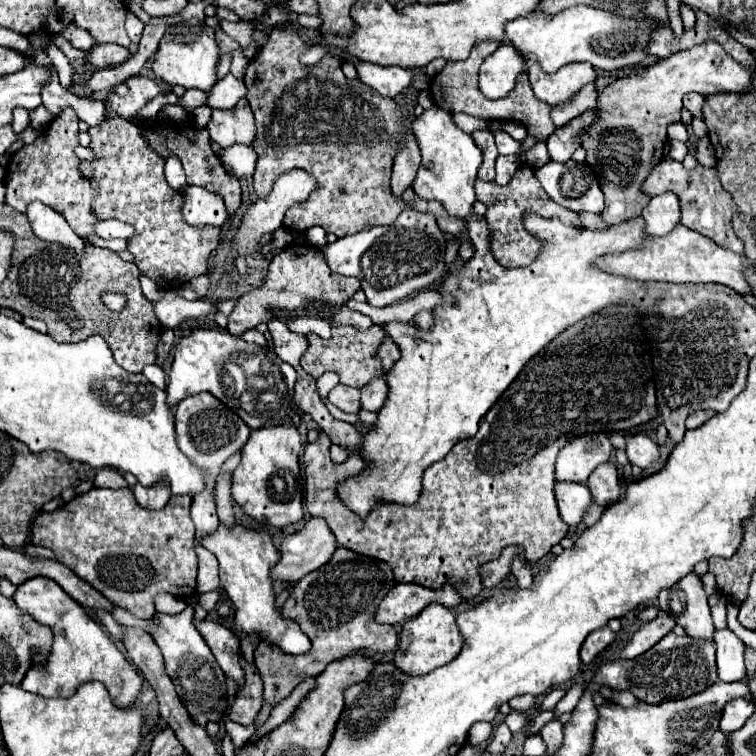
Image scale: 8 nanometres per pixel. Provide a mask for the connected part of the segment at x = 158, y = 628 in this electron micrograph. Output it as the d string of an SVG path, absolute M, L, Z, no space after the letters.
M188 606L184 612L174 614L174 616L156 612L156 616L152 616L154 630L150 632L150 636L152 636L152 640L156 640L156 646L160 648L162 658L164 658L166 674L174 682L176 692L178 692L180 700L184 702L186 710L190 712L192 720L200 726L206 726L210 720L220 722L220 718L226 712L226 680L224 680L222 668L218 666L218 662L214 660L210 648L208 648L208 644L194 628L192 616L194 616L192 606Z

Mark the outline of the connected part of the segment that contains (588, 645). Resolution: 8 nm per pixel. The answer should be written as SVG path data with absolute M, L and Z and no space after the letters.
M608 626L590 632L590 636L588 636L588 638L584 640L584 644L582 644L580 660L582 660L584 664L592 662L594 656L596 656L598 652L602 652L602 650L612 642L612 640L614 640L614 632L612 632Z

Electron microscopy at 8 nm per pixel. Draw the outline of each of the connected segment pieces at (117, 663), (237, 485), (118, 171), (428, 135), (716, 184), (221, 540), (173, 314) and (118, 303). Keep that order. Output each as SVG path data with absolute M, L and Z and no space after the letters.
M40 576L30 578L26 584L18 586L14 600L18 608L28 612L34 620L50 626L54 636L58 636L58 656L32 656L32 666L20 684L26 692L34 692L44 698L68 698L78 690L80 684L98 680L110 690L112 702L118 708L128 708L136 702L142 688L142 676L132 668L132 664L104 634L104 630L86 614L86 610L76 600L72 600L54 580Z
M266 426L252 430L250 440L242 448L242 462L234 470L232 480L232 498L242 506L246 516L282 528L292 522L302 520L302 490L292 482L292 472L300 472L298 458L302 450L300 432L294 426Z
M106 108L106 120L98 126L88 128L90 134L90 150L94 152L96 160L82 160L80 170L82 176L86 176L96 188L96 200L94 200L94 216L98 220L116 218L120 222L126 222L134 228L134 236L128 240L128 252L134 256L134 264L140 268L144 276L156 282L160 290L178 290L182 284L190 282L190 278L206 274L206 258L210 254L210 248L218 248L220 244L220 228L216 226L190 226L182 218L182 192L176 192L168 186L164 178L164 158L158 156L150 144L146 144L146 138L142 136L142 130L116 114L112 108Z
M438 106L424 110L424 114L412 122L412 130L422 154L422 164L418 168L418 176L412 184L412 190L422 200L438 200L450 216L466 218L472 212L472 204L476 200L474 180L482 164L482 152L474 144L472 136L462 132L452 122L450 114Z
M664 158L660 164L656 164L652 168L650 176L644 180L642 192L646 192L650 198L654 198L656 194L674 192L680 198L680 208L682 208L680 222L686 228L714 240L722 248L744 254L744 244L742 244L742 240L736 238L736 234L732 230L732 224L730 224L732 214L736 214L738 208L736 208L732 196L722 188L716 168L704 168L704 166L698 164L694 170L688 172L680 162L674 162L672 158Z
M234 522L230 528L220 524L216 532L202 538L202 546L220 562L220 586L234 604L234 630L244 630L248 634L256 632L260 638L278 644L288 654L304 654L310 648L308 636L296 622L282 618L282 610L274 608L270 570L280 560L280 552L274 548L268 532L246 528L242 522Z
M168 292L160 302L154 304L154 312L156 318L166 324L168 328L176 328L178 324L182 324L188 318L198 318L198 316L208 316L214 312L222 312L229 316L235 306L237 300L230 299L220 301L216 306L208 300L196 300L196 302L188 302L184 298L180 298L174 292Z
M104 292L102 302L104 302L106 308L110 308L112 312L120 312L120 308L126 306L126 298L122 298L122 294L114 294L114 292Z

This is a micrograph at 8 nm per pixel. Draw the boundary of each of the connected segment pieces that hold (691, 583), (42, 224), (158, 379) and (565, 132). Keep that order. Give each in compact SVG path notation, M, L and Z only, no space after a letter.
M694 572L686 574L672 588L660 592L658 606L664 612L672 614L676 624L680 624L686 630L686 634L698 640L712 640L714 626L710 618L710 608L700 576L696 576Z
M30 202L26 208L26 216L34 234L46 242L62 242L74 248L78 254L84 252L84 240L68 226L68 222L52 208L42 202Z
M156 364L145 366L144 370L142 370L142 374L144 374L154 386L158 386L158 388L162 390L166 388L166 382L164 382L164 370L162 370L160 366L156 366Z
M588 112L588 114L576 116L574 120L570 120L570 124L564 124L562 128L556 128L556 132L546 140L550 160L568 162L572 152L576 148L580 148L580 136L582 136L584 128L588 128L594 122L594 118L596 118L596 114Z

